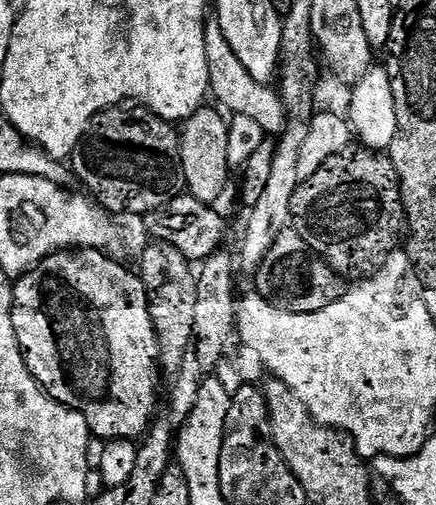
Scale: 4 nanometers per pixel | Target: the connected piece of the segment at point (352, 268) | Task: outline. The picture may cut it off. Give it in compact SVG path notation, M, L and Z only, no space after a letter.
M348 147L341 153L337 153L325 159L325 163L313 175L302 178L296 187L295 193L292 195L290 224L301 235L301 239L305 239L307 248L311 250L315 256L324 261L327 266L334 272L338 273L340 278L362 279L375 272L383 263L383 258L396 248L395 245L399 241L399 232L405 229L405 214L403 211L403 193L399 190L399 180L397 179L397 171L393 167L390 156L386 152L376 151L374 149L364 147Z

